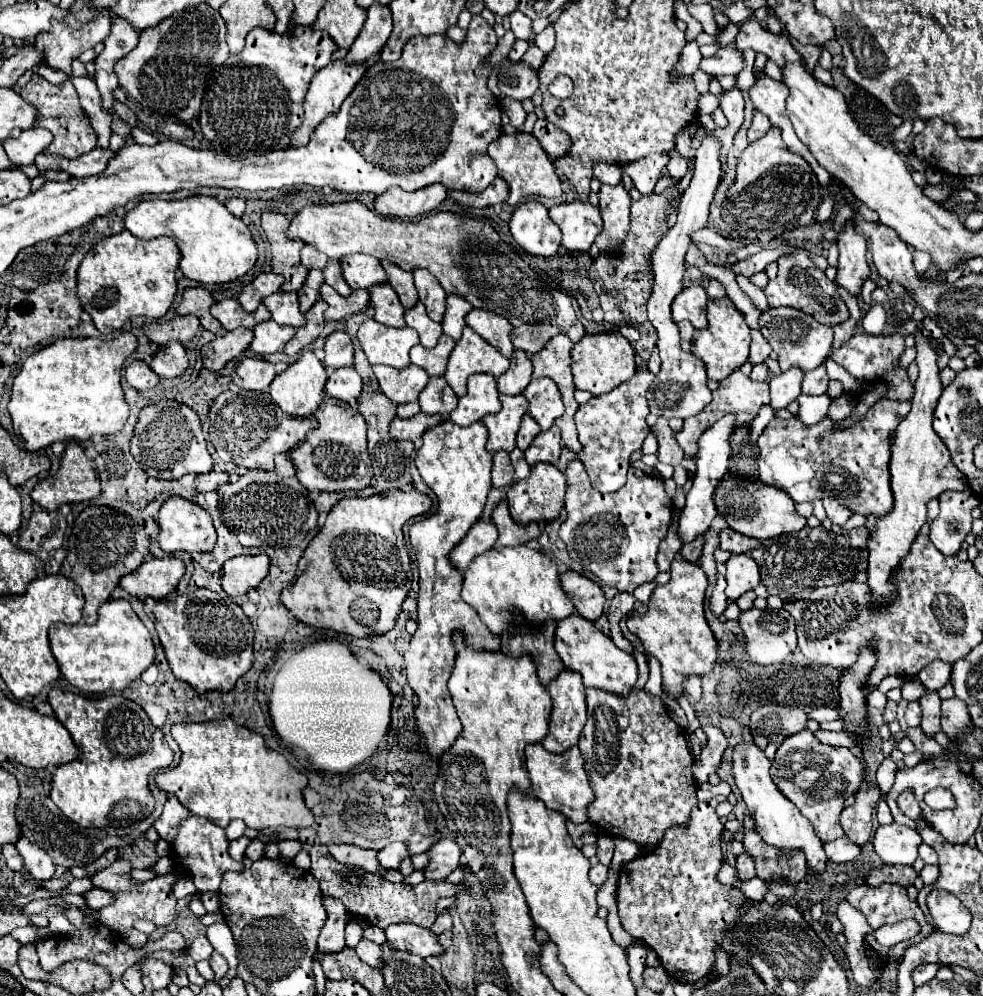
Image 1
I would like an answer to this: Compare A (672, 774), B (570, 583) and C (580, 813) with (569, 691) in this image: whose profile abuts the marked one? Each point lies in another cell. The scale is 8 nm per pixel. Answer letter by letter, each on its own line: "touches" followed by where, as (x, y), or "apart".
A: touches (586, 715)
B: apart
C: touches (556, 753)

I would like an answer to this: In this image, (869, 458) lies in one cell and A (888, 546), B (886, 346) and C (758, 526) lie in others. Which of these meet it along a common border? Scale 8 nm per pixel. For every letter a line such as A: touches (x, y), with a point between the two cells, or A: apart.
A: touches (890, 483)
B: touches (896, 400)
C: touches (777, 488)

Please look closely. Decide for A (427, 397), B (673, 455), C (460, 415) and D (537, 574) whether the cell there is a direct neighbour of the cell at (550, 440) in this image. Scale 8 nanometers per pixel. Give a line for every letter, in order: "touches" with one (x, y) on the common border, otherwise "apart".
A: apart
B: apart
C: apart
D: apart

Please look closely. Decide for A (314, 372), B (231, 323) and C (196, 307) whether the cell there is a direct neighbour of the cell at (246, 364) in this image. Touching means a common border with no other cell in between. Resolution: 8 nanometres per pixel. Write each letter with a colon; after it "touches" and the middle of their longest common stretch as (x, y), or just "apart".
A: touches (271, 383)
B: apart
C: apart

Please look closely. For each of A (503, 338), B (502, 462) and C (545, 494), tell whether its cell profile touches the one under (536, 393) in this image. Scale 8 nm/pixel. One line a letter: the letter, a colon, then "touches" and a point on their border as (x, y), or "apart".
A: apart
B: apart
C: apart

